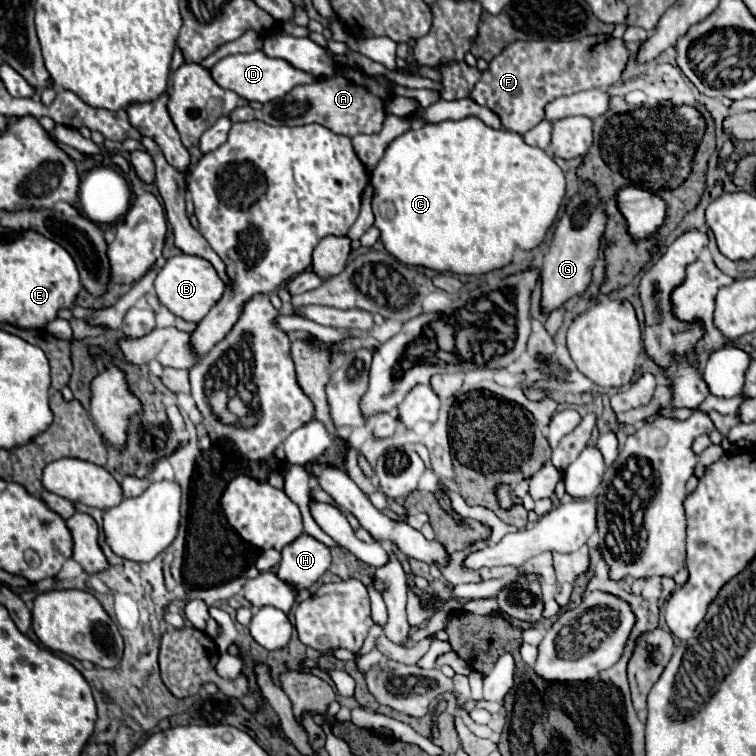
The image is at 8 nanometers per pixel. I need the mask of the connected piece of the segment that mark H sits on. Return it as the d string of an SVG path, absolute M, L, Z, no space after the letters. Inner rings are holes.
M309 534L299 536L281 550L277 576L295 584L299 590L315 584L331 566L331 550Z

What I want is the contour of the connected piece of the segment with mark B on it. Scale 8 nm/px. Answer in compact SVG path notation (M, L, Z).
M179 254L169 258L155 278L155 292L159 302L175 316L187 322L203 320L205 314L219 302L219 298L223 296L223 290L225 290L225 284L217 276L215 268L207 260L199 256L189 256L189 254Z

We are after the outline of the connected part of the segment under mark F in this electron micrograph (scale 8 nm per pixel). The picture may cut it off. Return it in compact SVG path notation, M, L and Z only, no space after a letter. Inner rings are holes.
M585 36L571 42L533 40L509 44L497 58L491 60L489 70L481 74L481 80L471 90L469 98L477 104L493 110L503 128L525 134L543 120L543 108L557 96L575 94L591 88L607 88L621 78L623 64L629 60L629 52L623 40L611 36Z

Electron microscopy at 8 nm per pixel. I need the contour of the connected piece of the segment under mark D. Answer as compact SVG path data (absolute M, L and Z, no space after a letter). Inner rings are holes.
M255 50L251 54L233 54L233 56L221 58L211 68L211 76L221 88L233 90L241 98L245 98L249 102L261 102L261 104L285 96L297 84L313 84L315 82L315 78L311 74L293 68L289 62L285 62L281 58L269 58L261 50Z

